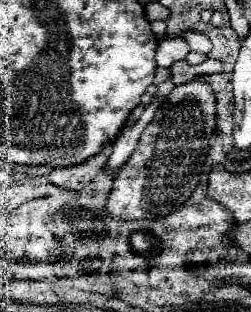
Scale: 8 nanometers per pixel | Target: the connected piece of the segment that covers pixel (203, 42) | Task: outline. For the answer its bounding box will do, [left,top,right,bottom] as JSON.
[179,31,212,54]

